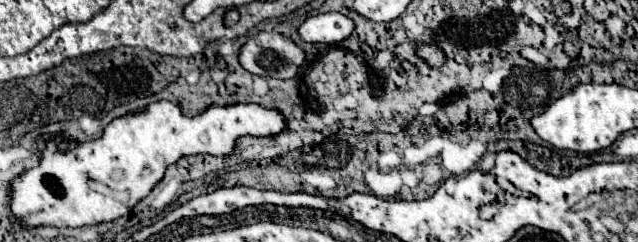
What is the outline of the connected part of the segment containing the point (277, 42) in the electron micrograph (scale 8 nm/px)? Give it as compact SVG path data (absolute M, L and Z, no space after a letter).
M260 31L240 47L240 65L262 77L288 79L294 77L304 61L304 53L282 35L274 31Z

